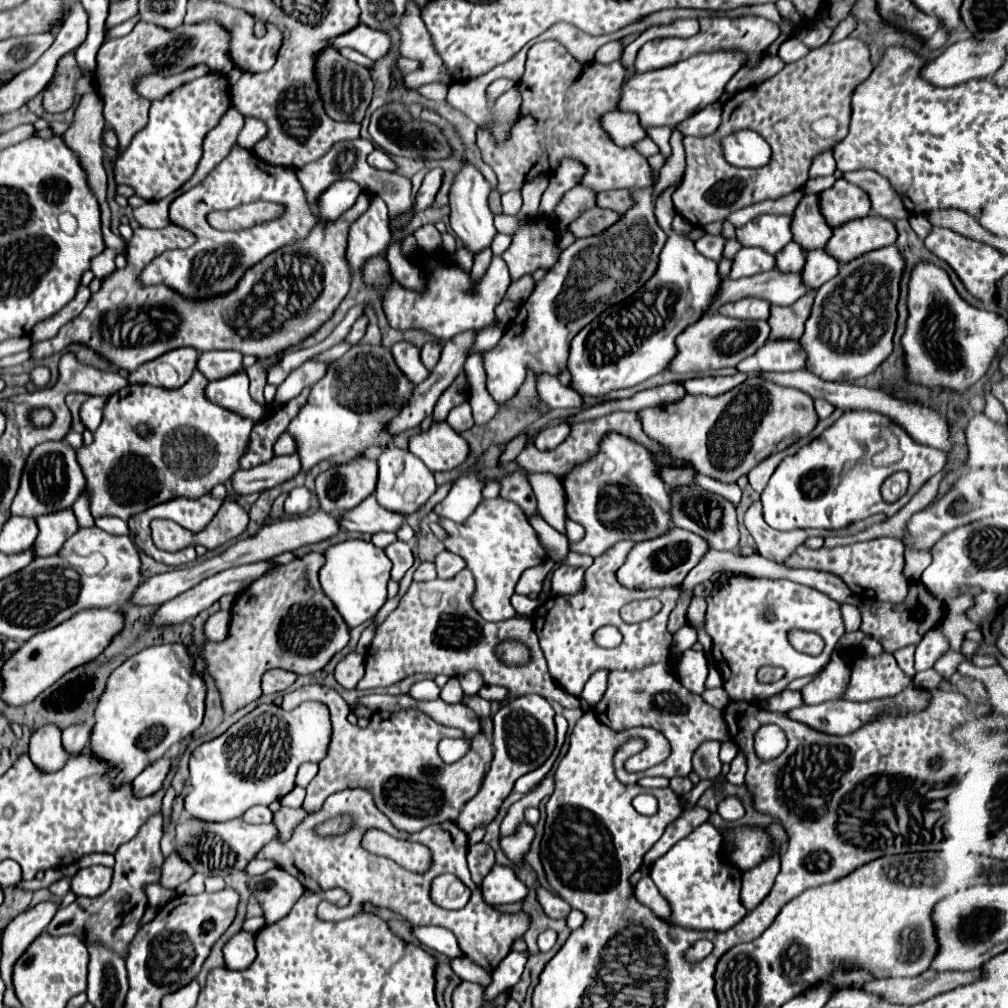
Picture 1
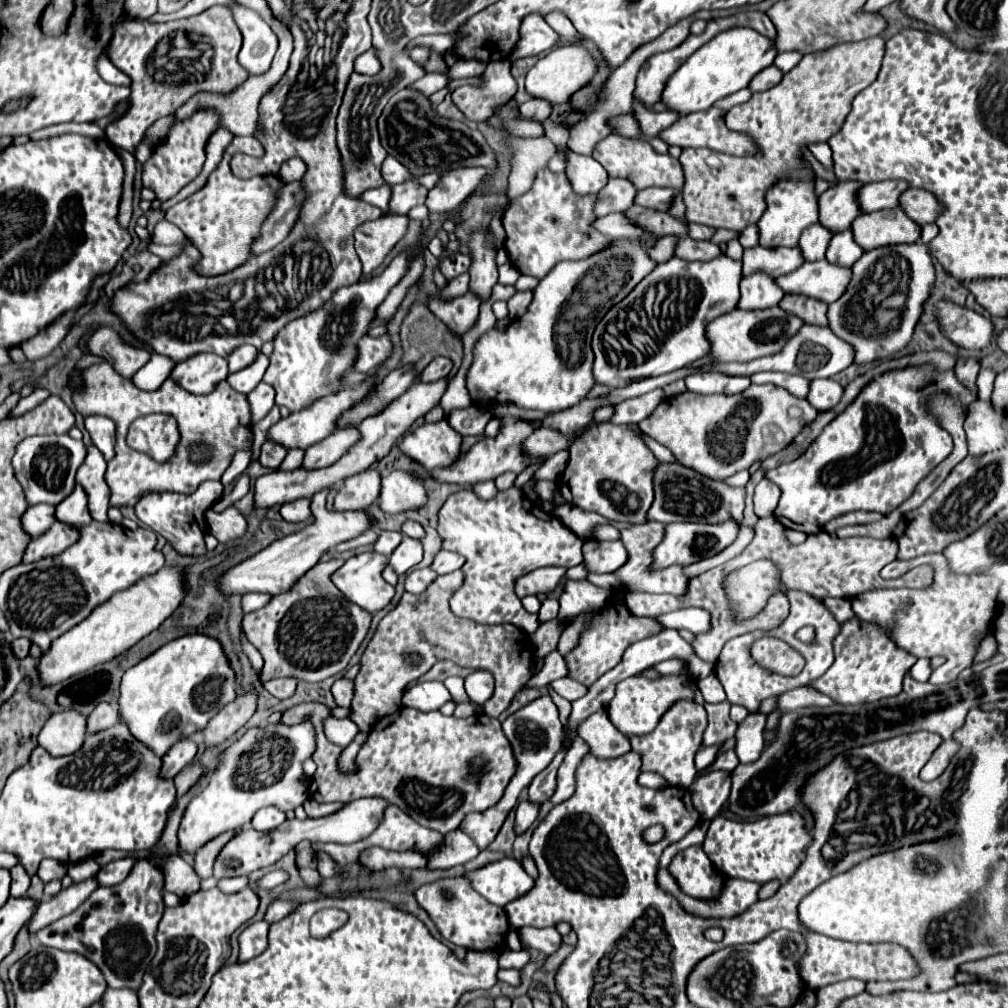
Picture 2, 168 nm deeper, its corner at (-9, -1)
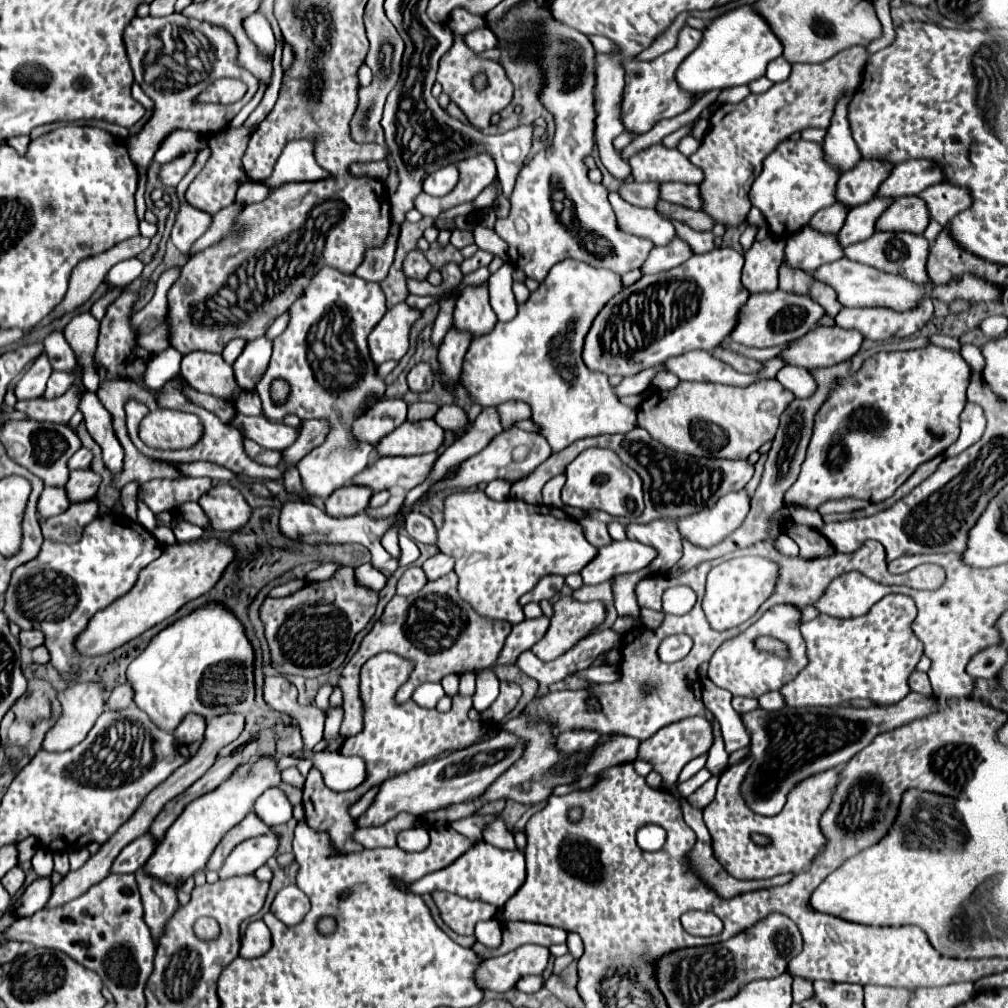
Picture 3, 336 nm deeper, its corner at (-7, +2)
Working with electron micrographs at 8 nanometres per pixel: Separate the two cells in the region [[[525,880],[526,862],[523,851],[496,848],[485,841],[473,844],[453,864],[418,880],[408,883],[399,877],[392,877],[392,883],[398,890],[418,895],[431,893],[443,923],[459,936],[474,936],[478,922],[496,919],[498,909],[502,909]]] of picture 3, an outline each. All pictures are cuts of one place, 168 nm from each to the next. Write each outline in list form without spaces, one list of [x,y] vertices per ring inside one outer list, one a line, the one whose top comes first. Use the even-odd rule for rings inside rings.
[[[482,841],[473,844],[473,847],[453,864],[431,874],[418,878],[418,880],[405,882],[399,877],[392,877],[392,883],[398,890],[423,895],[436,891],[445,891],[469,900],[482,900],[502,909],[526,880],[526,862],[524,852],[518,849],[505,850],[496,848],[488,842]]]
[[[445,891],[430,894],[443,923],[459,936],[474,936],[478,922],[496,919],[498,909],[482,900],[469,900]]]

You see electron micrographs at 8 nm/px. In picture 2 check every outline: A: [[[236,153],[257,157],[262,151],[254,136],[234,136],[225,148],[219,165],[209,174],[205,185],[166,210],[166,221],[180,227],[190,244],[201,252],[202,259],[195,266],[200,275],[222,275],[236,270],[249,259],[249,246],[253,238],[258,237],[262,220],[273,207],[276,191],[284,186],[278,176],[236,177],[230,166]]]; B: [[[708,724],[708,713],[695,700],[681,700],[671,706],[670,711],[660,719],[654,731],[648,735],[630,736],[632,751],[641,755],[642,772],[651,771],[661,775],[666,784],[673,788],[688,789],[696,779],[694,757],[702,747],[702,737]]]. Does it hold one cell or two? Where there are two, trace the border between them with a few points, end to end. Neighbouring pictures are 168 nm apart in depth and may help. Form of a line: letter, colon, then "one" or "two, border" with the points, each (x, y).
A: one
B: one

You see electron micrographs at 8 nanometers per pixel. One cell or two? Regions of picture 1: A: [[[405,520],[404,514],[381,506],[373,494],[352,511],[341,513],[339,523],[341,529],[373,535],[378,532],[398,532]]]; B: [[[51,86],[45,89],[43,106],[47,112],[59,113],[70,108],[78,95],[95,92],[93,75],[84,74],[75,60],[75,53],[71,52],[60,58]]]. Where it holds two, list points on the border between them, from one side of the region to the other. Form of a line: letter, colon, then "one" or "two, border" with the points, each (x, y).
A: one
B: one

